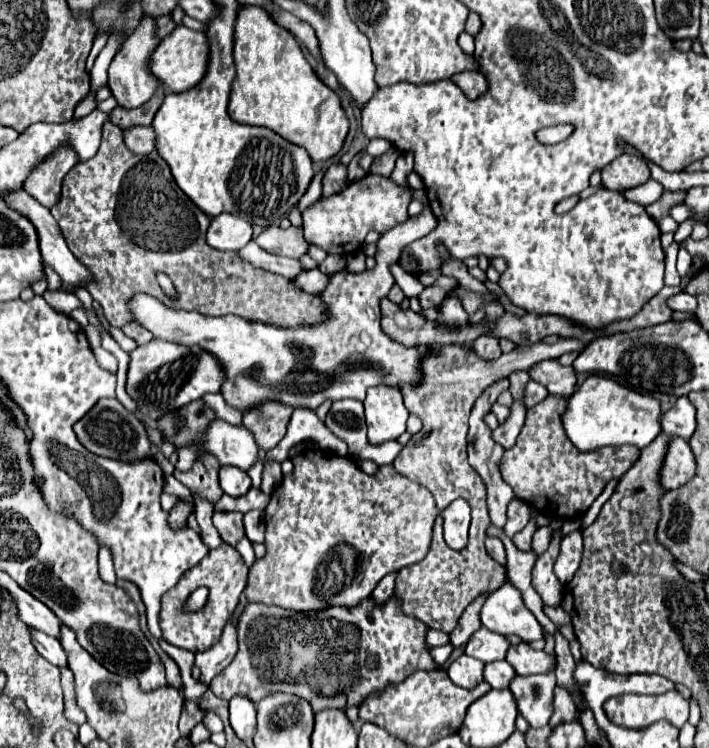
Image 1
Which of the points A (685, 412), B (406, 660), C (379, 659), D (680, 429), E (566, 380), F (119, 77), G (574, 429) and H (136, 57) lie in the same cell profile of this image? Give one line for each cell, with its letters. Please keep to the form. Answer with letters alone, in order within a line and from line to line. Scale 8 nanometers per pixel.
A D
B C
E
F H
G

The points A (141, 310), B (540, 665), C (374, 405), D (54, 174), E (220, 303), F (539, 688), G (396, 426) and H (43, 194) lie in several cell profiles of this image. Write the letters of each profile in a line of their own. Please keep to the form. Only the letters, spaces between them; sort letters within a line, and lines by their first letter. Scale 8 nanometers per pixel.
A
B
C G
D H
E
F

